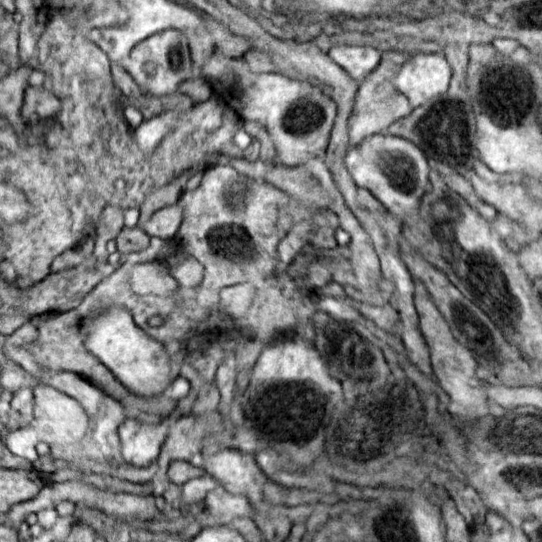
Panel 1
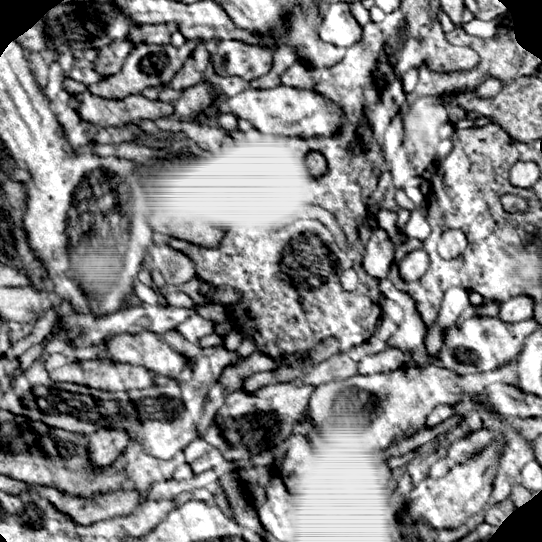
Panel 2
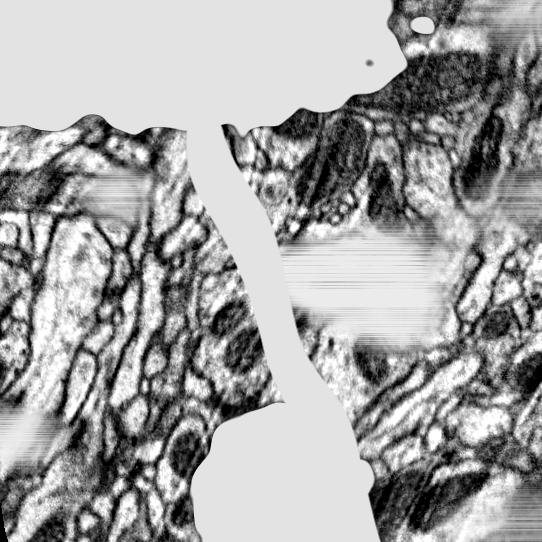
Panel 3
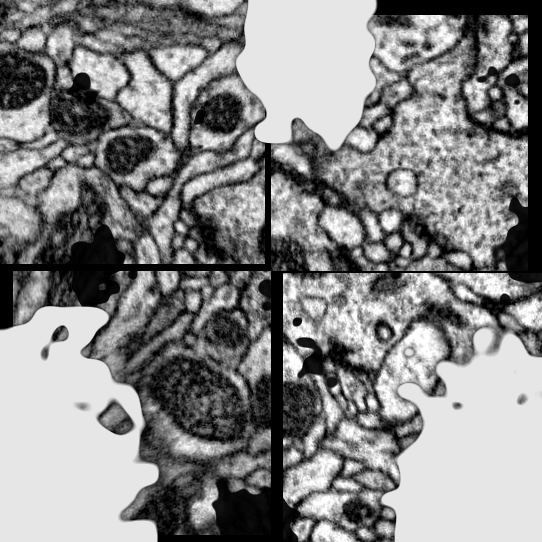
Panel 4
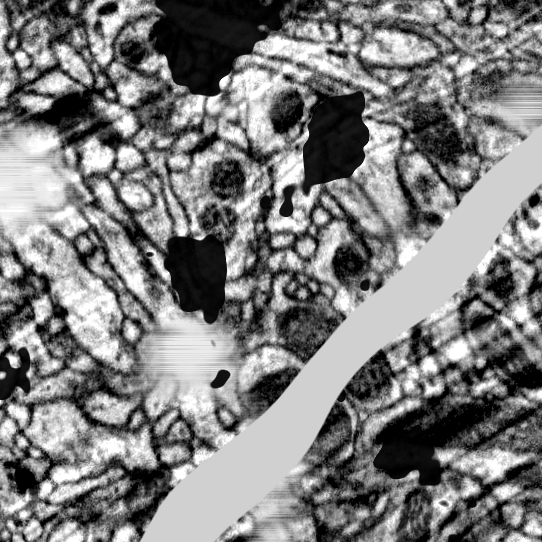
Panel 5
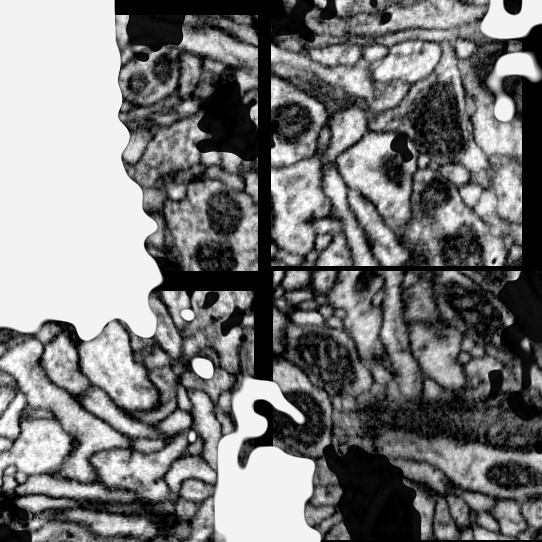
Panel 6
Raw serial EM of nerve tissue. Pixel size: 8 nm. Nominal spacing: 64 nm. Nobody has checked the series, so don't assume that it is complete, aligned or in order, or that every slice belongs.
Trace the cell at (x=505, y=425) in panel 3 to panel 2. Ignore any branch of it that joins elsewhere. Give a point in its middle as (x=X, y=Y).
(x=281, y=514)

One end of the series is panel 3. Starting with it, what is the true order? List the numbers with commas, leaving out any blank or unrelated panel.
3, 5, 6, 1, 4, 2

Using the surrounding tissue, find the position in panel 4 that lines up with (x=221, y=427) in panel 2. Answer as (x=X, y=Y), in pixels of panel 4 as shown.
(x=115, y=168)

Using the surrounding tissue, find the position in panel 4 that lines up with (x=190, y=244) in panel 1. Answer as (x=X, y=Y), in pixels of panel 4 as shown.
(x=319, y=258)

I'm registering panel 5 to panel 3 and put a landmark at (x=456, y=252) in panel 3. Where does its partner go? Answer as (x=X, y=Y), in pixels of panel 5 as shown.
(x=412, y=229)

